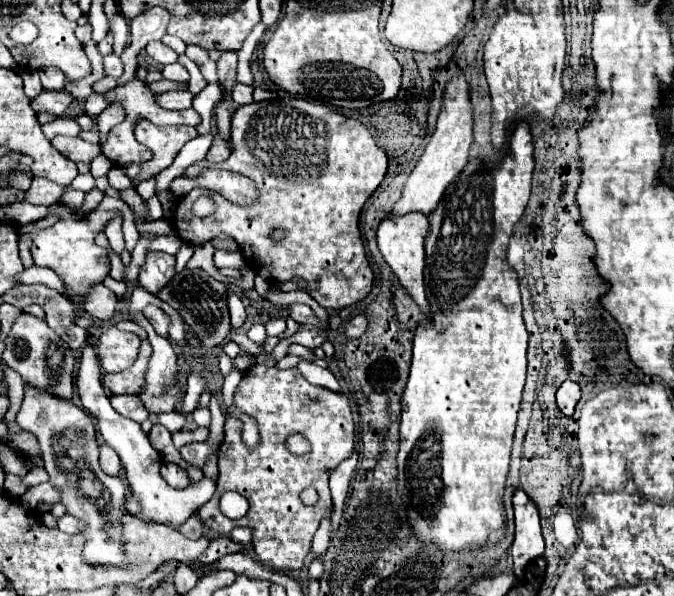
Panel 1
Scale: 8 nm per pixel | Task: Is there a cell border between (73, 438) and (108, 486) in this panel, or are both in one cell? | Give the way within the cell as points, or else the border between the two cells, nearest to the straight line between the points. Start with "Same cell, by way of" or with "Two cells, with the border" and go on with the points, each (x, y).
Same cell, by way of (92, 460)

